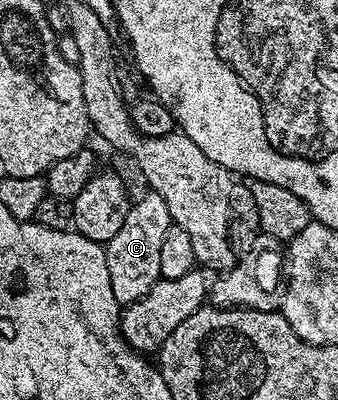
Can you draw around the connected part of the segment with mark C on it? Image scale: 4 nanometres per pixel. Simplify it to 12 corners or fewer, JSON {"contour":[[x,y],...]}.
{"contour":[[150,190],[105,246],[118,304],[161,279],[170,210]]}

